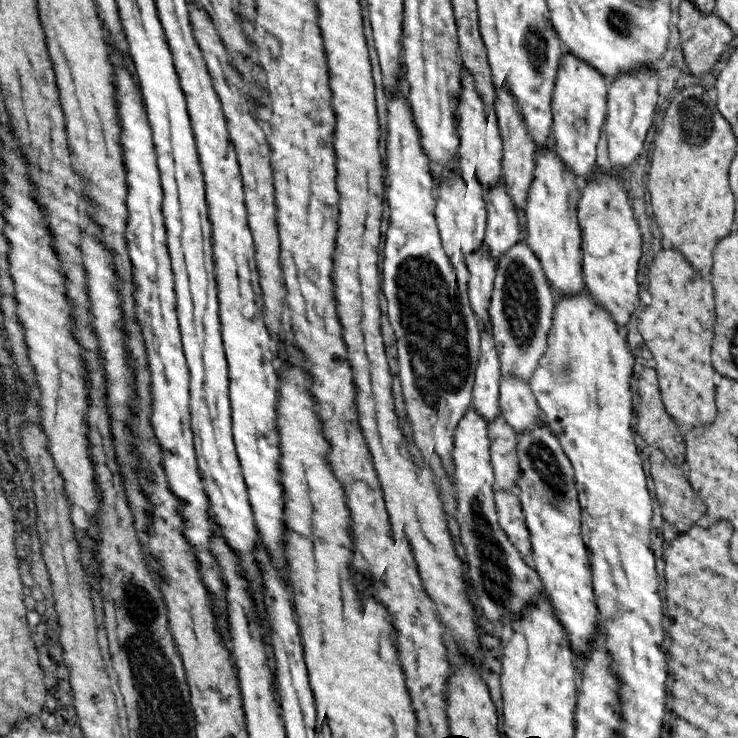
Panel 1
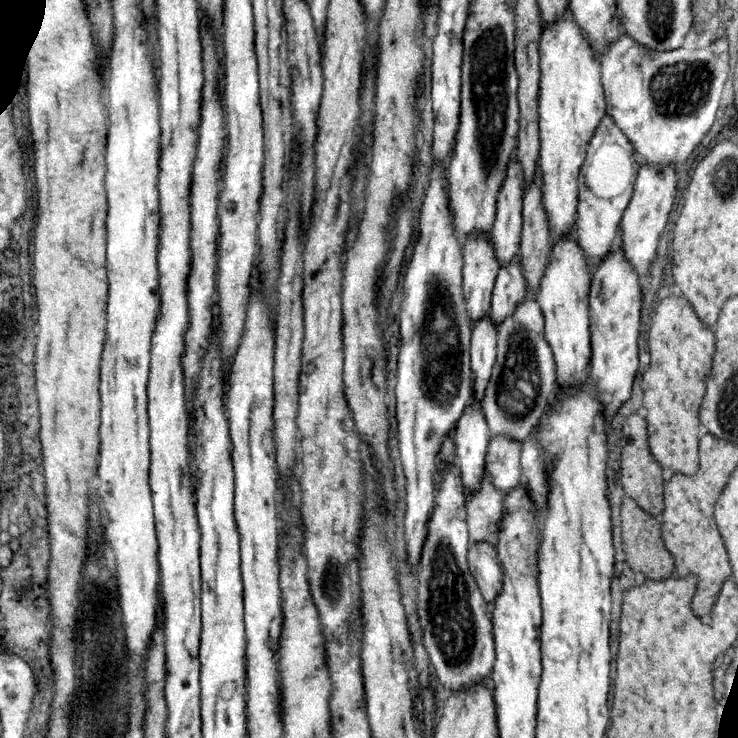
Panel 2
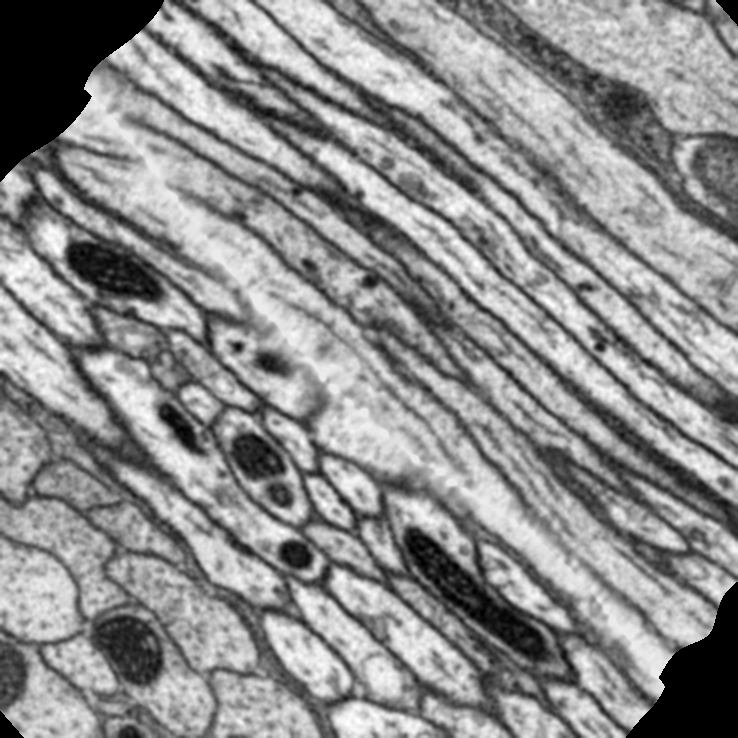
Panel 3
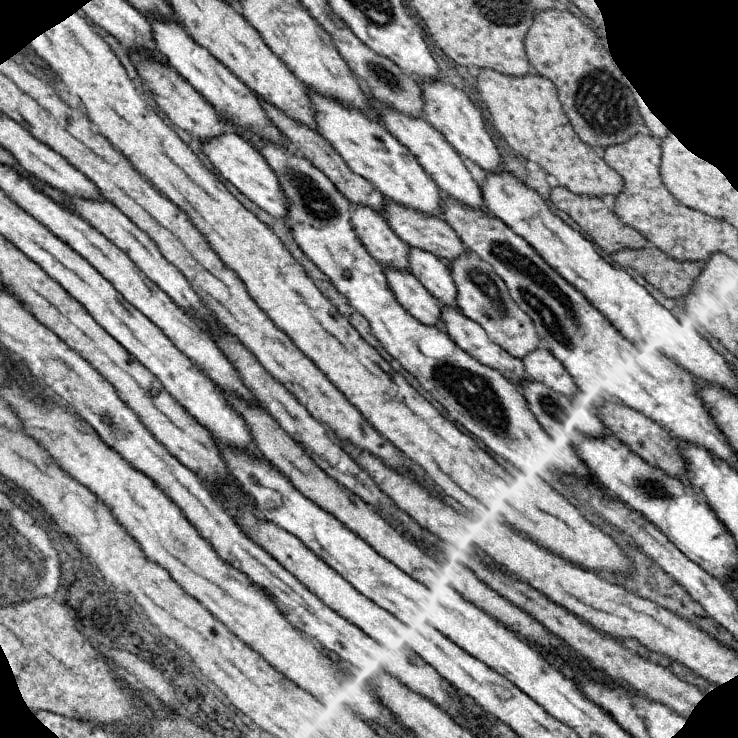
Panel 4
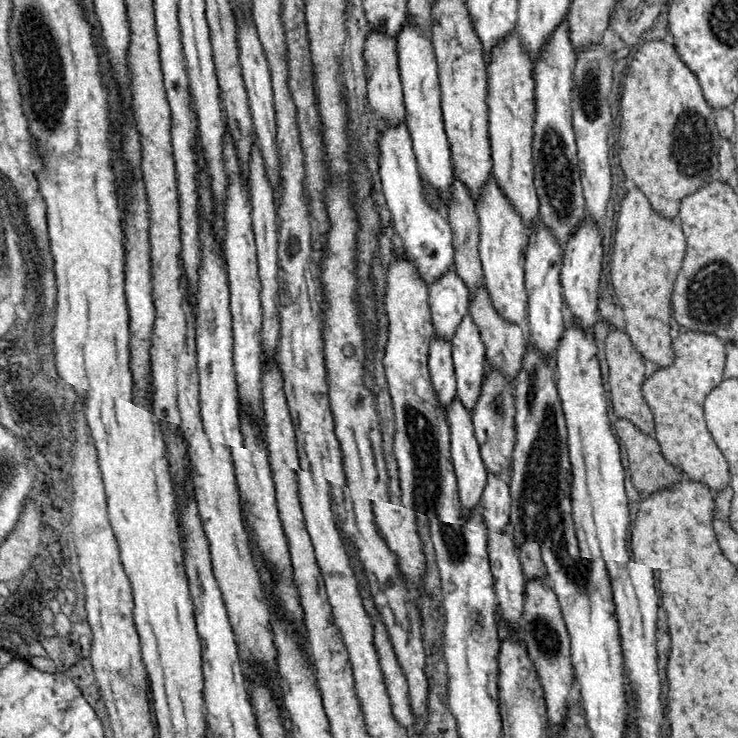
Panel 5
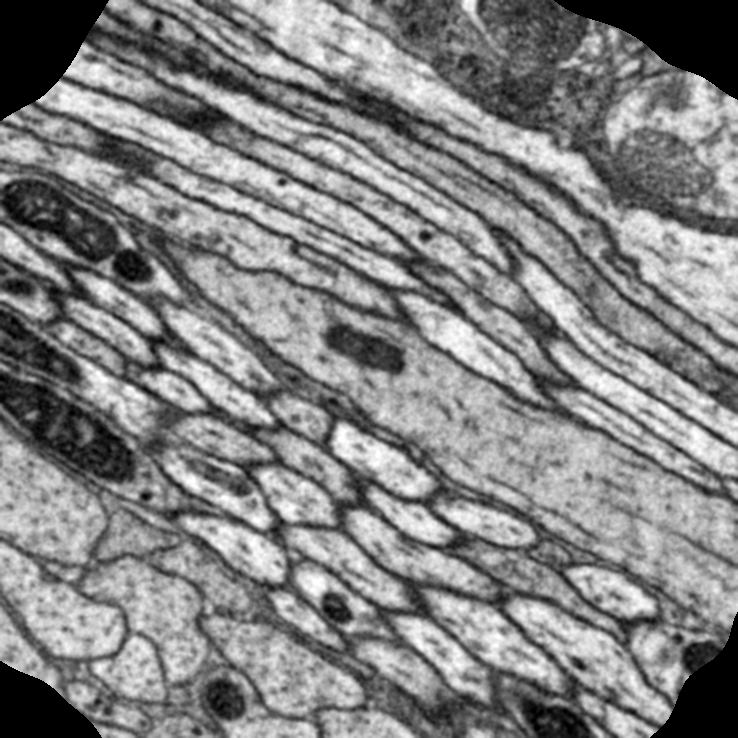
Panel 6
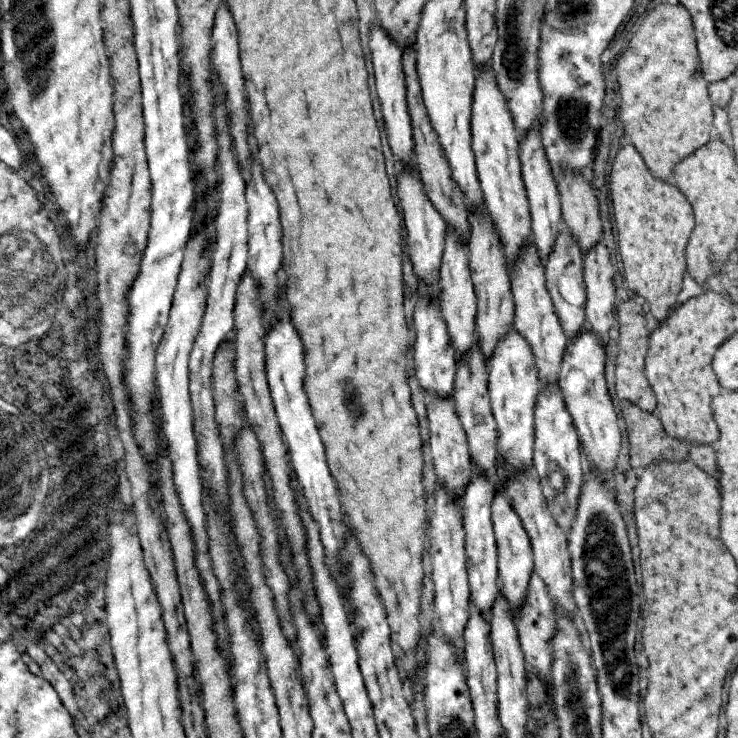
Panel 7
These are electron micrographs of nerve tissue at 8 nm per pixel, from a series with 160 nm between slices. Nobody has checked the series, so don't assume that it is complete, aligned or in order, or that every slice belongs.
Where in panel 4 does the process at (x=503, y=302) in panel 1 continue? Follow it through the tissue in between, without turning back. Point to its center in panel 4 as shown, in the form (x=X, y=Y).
(x=481, y=296)

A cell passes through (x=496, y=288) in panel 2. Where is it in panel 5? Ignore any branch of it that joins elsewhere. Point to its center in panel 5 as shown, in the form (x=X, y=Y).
(x=468, y=352)

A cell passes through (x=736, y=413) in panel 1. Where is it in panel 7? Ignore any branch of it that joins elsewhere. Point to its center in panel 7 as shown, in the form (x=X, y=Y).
(x=678, y=359)

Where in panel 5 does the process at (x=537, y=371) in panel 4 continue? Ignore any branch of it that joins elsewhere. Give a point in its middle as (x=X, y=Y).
(x=496, y=498)

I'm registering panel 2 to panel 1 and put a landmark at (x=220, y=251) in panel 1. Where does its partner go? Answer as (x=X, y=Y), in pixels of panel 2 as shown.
(x=248, y=217)

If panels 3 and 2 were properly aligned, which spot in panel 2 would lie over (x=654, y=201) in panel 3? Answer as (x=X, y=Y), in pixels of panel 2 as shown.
(x=60, y=244)

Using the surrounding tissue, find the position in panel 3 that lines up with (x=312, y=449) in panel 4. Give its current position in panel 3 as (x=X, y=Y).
(x=413, y=286)

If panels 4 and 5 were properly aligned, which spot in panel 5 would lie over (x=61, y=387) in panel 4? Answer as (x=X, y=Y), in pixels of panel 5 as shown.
(x=113, y=185)

